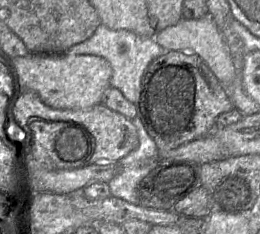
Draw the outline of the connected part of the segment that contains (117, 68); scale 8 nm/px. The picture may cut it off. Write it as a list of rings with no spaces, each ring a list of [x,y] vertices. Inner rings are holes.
[[[100,23],[91,37],[72,46],[68,49],[67,53],[99,56],[104,58],[110,64],[112,69],[110,86],[118,89],[129,102],[137,105],[140,97],[142,77],[147,66],[152,60],[162,55],[166,51],[170,50],[164,50],[154,41],[154,38],[142,37],[127,30],[111,30]]]

